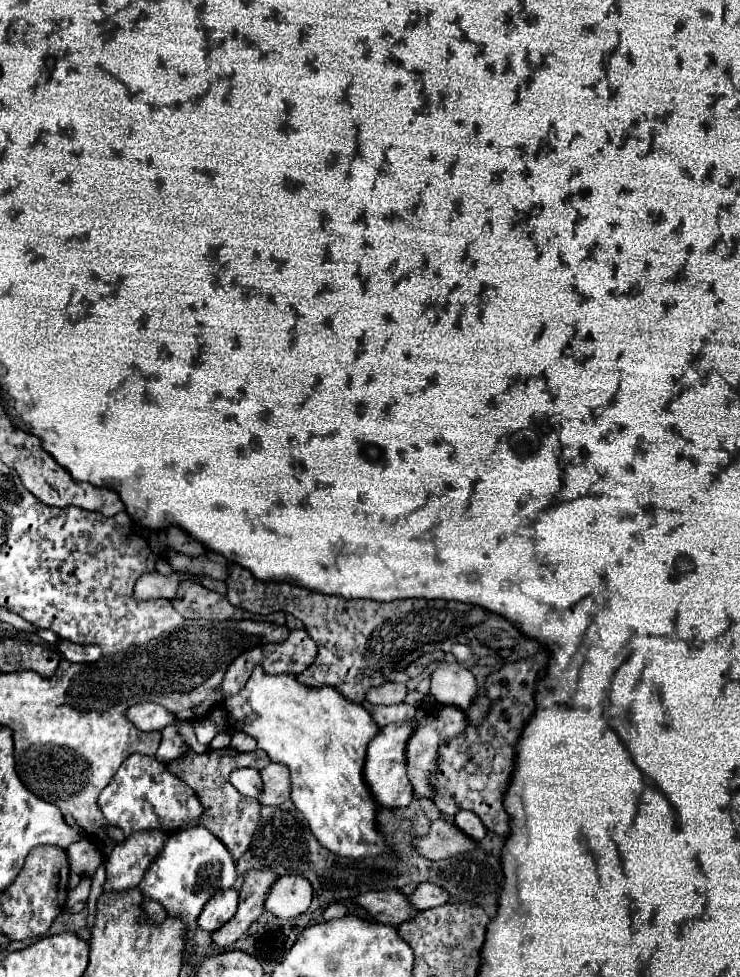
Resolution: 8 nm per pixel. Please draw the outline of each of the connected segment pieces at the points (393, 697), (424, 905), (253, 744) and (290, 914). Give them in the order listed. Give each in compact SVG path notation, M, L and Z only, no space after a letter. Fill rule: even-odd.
M385 682L379 688L371 688L367 702L369 704L397 704L405 698L407 694L407 686L399 684L399 682Z
M421 884L417 886L417 890L409 896L409 904L415 910L427 910L427 908L435 908L441 906L449 900L447 892L443 892L441 888L435 888L435 884Z
M235 732L232 735L230 747L238 752L252 752L257 749L257 742L243 732Z
M279 876L265 898L265 910L279 920L289 920L303 914L311 904L313 888L303 876Z

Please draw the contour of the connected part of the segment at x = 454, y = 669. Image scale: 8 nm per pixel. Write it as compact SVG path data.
M439 664L431 674L429 694L443 704L455 704L455 708L467 710L477 694L475 678L459 664Z

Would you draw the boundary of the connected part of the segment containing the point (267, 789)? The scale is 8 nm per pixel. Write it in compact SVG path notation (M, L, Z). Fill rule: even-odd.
M269 764L267 768L261 770L261 780L263 780L263 792L259 794L259 802L263 806L277 806L289 800L289 776L287 768L283 764Z

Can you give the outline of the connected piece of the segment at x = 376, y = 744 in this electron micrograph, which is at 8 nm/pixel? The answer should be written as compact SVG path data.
M389 724L377 732L377 736L367 746L367 758L363 768L365 784L371 790L371 796L379 804L379 808L405 808L413 800L411 784L405 774L405 746L407 736L411 736L411 724Z

